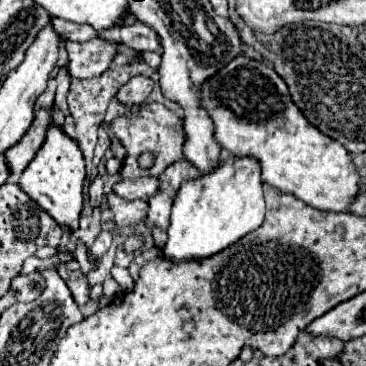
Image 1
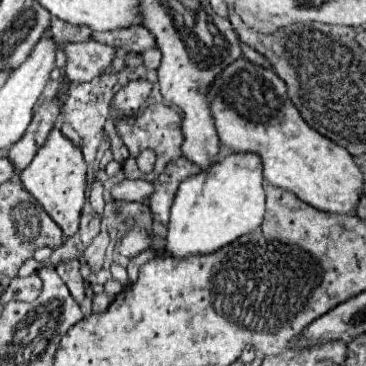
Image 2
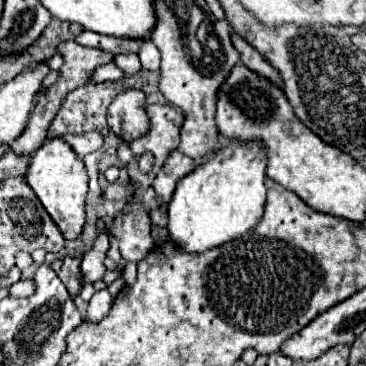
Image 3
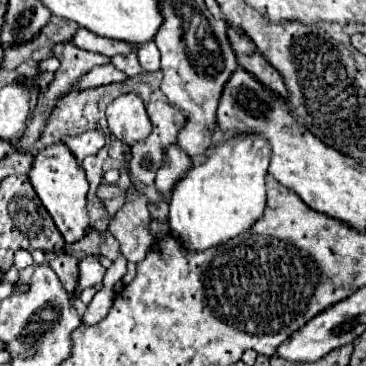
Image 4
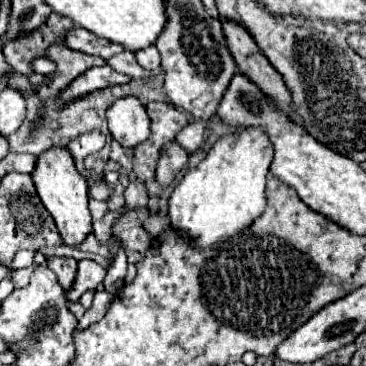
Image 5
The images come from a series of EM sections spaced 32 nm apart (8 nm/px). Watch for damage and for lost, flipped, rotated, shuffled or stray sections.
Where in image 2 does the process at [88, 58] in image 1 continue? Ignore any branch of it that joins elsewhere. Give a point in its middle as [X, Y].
[86, 62]

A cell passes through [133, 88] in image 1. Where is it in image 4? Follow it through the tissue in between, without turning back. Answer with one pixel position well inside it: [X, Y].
[127, 119]

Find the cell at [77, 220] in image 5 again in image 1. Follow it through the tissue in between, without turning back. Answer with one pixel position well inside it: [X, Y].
[55, 181]

